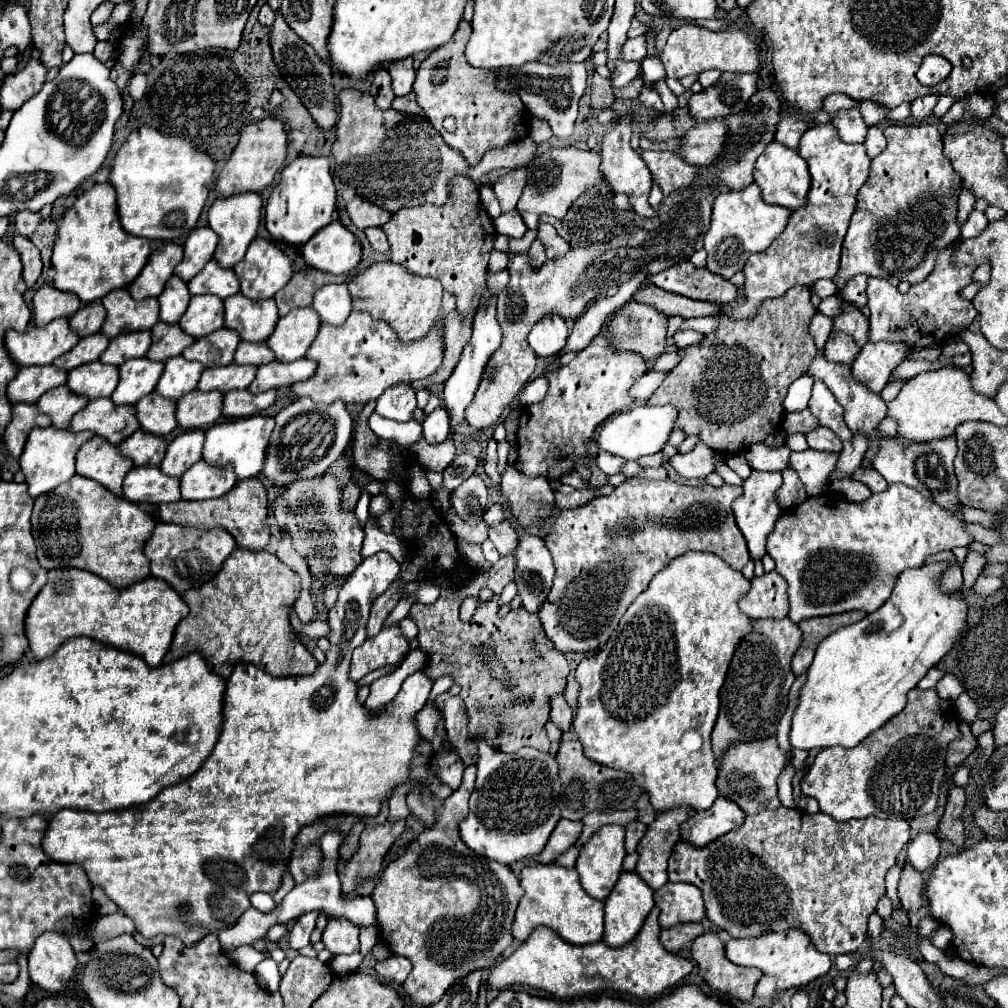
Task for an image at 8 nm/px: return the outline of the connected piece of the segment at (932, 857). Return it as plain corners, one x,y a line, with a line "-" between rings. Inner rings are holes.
921,833
909,843
907,859
917,871
927,871
937,863
941,851
941,839
935,833

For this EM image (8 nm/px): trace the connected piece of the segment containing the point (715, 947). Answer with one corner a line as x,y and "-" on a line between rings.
715,931
703,933
691,943
691,957
697,961
699,975
711,989
739,1001
751,1001
761,973
757,969
731,965
723,953
723,941

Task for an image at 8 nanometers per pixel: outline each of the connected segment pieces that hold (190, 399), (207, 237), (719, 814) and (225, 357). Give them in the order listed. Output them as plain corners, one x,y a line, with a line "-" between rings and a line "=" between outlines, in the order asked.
193,389
177,401
175,419
183,429
207,429
221,417
223,393
=
209,227
193,229
185,241
185,255
183,261
175,267
175,275
181,277
185,283
193,279
213,257
215,247
217,247
217,237
=
717,797
715,805
707,813
695,813
681,825
681,841
705,847
727,831
737,829
743,821
745,813
733,801
=
223,327
203,339
197,339
191,347
183,351
183,357
187,361
199,361
205,367
221,367
233,361
237,343
239,343
239,335

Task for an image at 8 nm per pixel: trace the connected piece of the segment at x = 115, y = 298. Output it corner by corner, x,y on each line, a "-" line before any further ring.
117,289
103,297
103,307
107,319
101,327
101,333
107,339
113,339
129,331
147,331
159,321
159,303
157,299
133,301
127,289

